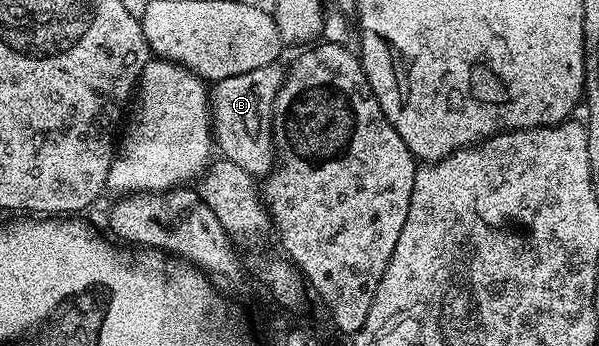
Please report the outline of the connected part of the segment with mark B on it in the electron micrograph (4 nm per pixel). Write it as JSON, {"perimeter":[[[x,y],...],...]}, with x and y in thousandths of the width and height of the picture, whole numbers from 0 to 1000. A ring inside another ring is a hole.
{"perimeter":[[[457,185],[426,197],[426,208],[379,220],[352,249],[354,390],[361,431],[369,431],[374,457],[424,509],[441,509],[459,480],[456,309],[477,217],[477,205],[466,194]]]}

